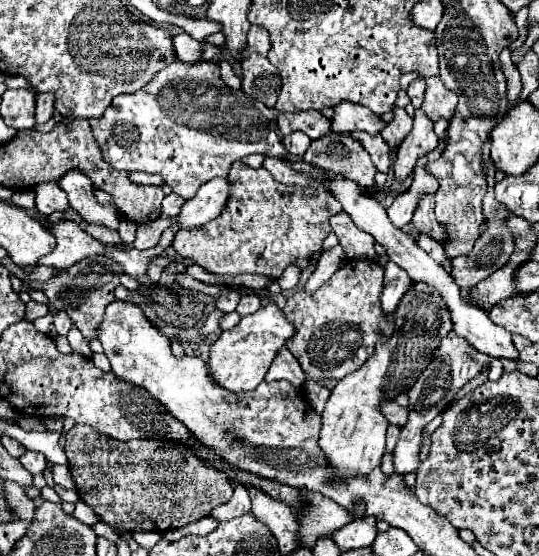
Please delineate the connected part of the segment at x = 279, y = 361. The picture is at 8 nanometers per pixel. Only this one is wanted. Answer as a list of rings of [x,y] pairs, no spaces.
[[[283,347],[283,349],[277,353],[277,357],[273,359],[271,369],[267,371],[265,381],[273,381],[273,379],[287,379],[287,381],[291,381],[291,385],[295,385],[297,389],[301,389],[303,383],[305,383],[305,373],[301,371],[297,359],[289,353],[287,347]]]

